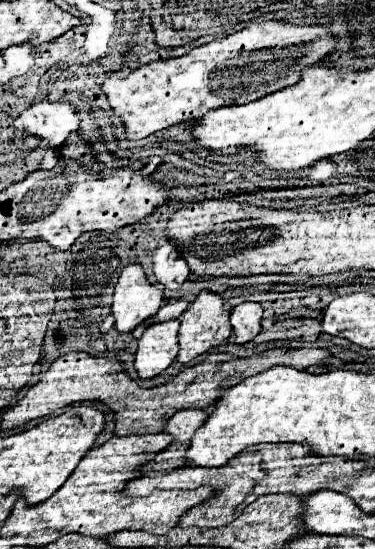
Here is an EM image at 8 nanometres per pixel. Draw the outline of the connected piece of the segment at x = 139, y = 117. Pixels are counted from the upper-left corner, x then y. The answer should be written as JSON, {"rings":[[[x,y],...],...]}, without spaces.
{"rings":[[[284,19],[250,23],[242,31],[218,41],[206,43],[202,47],[196,47],[182,57],[166,59],[166,61],[152,61],[148,65],[138,67],[124,79],[106,79],[102,83],[102,91],[106,93],[110,107],[126,125],[126,139],[144,139],[164,127],[170,127],[182,121],[202,119],[208,111],[214,111],[218,107],[244,105],[248,101],[254,101],[256,97],[264,97],[282,87],[294,85],[302,79],[302,69],[318,61],[324,61],[334,51],[336,43],[338,43],[338,37],[330,33],[330,23],[294,25]]]}

